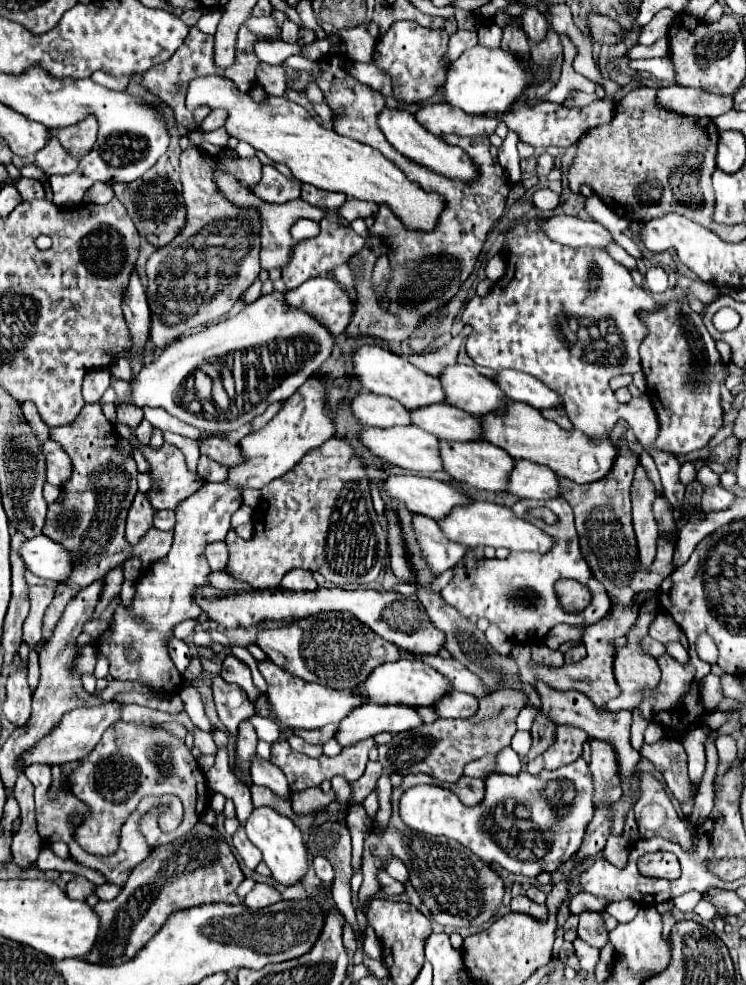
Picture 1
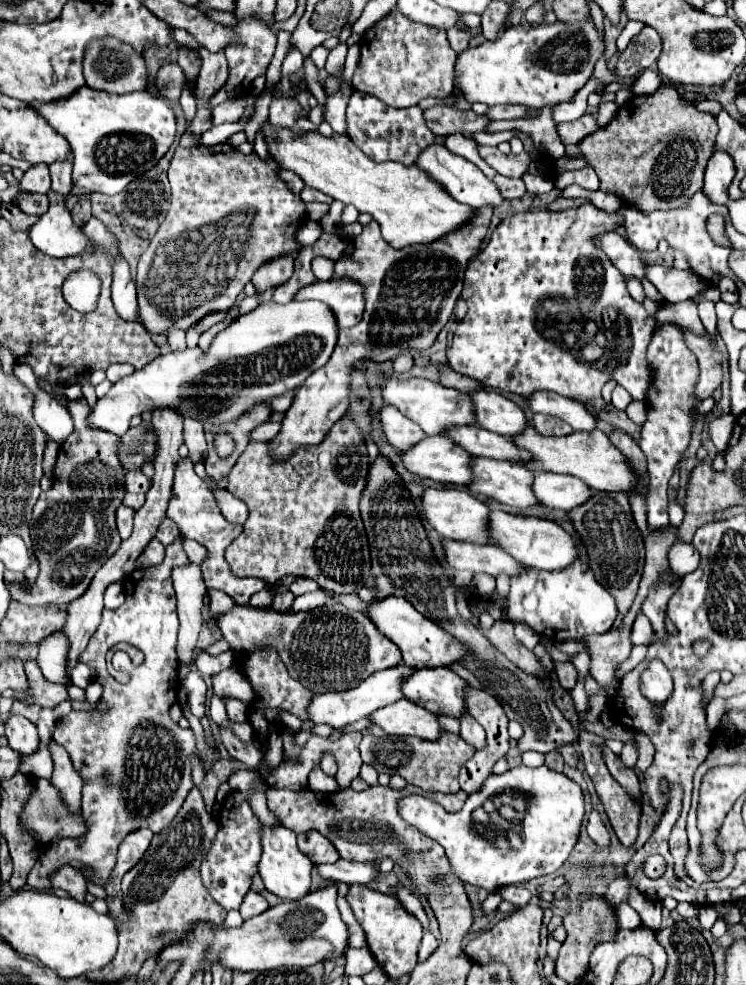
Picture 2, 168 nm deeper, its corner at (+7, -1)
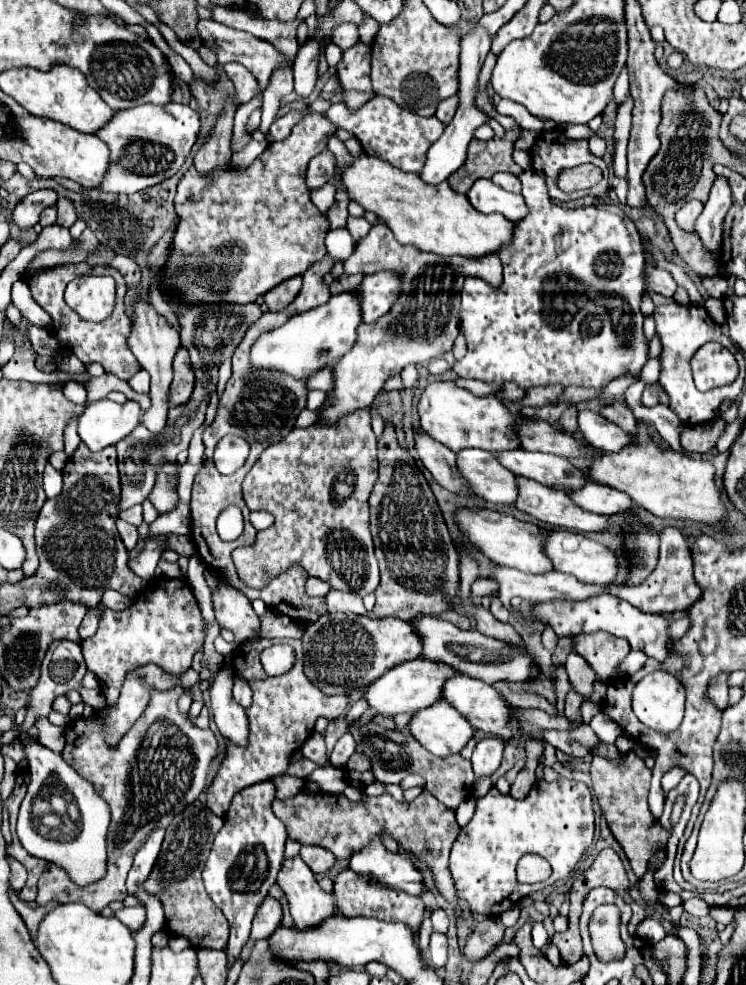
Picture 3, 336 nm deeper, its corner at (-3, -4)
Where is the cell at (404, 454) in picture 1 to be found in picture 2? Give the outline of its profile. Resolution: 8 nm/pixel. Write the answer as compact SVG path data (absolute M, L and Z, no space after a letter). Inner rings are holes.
M444 435L424 437L402 455L408 471L434 479L468 487L472 483L472 455Z

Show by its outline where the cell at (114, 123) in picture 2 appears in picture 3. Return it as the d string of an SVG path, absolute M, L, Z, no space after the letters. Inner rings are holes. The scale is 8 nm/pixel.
M142 104L114 112L114 116L96 132L96 136L110 148L110 164L96 190L110 194L136 194L174 176L194 146L198 130L198 112L188 104Z

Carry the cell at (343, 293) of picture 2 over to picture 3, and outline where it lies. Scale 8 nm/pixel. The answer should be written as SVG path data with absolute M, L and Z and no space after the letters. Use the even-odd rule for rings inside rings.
M376 272L364 276L356 288L356 298L360 300L362 322L376 322L386 310L390 310L394 298L398 298L400 280L396 272Z

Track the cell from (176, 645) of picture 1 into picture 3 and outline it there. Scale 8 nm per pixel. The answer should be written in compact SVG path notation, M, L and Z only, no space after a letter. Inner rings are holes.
M272 780L248 786L246 790L240 790L234 796L230 810L224 816L224 826L220 834L216 834L210 858L202 872L206 892L230 922L230 940L226 946L228 968L234 966L242 946L246 944L250 936L252 918L262 900L266 898L268 888L276 882L276 874L284 860L286 828L270 808L274 798L276 790Z

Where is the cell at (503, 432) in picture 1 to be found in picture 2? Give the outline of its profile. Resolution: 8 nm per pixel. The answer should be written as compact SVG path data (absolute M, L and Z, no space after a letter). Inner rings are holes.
M528 425L526 431L514 439L514 443L520 449L526 449L534 455L534 461L530 461L526 465L532 473L546 473L546 471L564 473L564 475L580 477L596 491L632 493L632 491L644 489L644 493L648 495L648 483L638 479L638 475L630 467L628 459L624 459L624 455L610 443L608 435L602 433L600 429L596 429L592 433L572 433L566 437L544 437L532 425Z

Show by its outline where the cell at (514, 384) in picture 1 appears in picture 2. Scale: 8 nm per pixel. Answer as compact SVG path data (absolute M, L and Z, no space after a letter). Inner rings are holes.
M540 391L532 395L528 399L528 407L532 413L546 413L546 415L560 417L562 421L570 423L574 431L594 431L598 423L596 415L584 409L584 405L550 391Z

